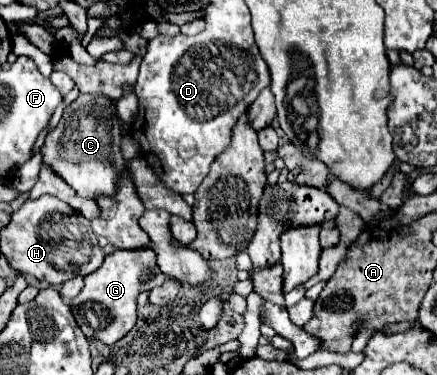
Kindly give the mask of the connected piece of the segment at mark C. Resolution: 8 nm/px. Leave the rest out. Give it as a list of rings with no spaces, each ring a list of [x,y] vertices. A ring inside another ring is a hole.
[[[80,94],[62,114],[58,126],[46,136],[42,146],[44,164],[62,176],[80,196],[112,196],[116,176],[124,176],[126,160],[120,152],[120,130],[116,102],[104,94]]]

